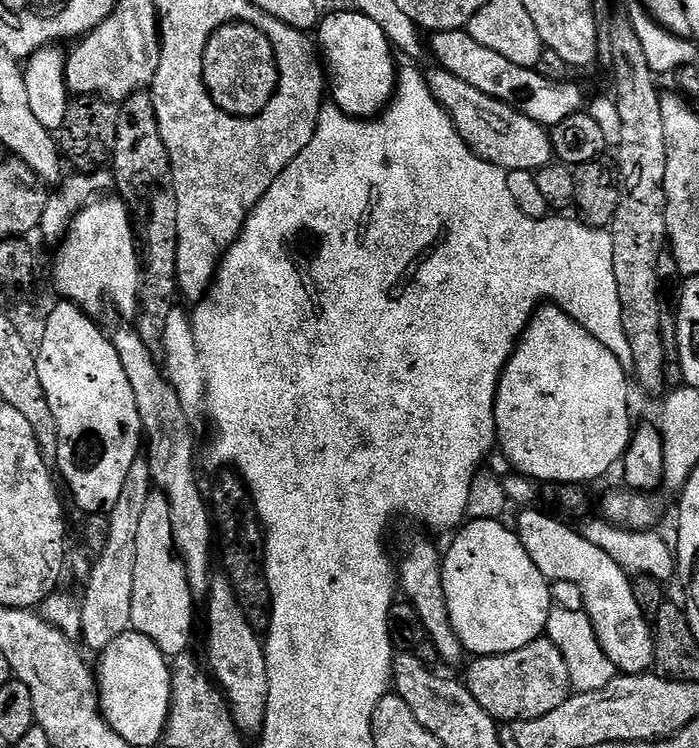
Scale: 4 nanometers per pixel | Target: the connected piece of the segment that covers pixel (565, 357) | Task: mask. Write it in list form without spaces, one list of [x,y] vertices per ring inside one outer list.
[[[555,302],[545,303],[536,309],[528,328],[520,338],[520,343],[516,345],[515,352],[504,367],[504,373],[500,375],[500,385],[496,391],[496,435],[498,437],[499,451],[504,451],[504,456],[513,464],[515,471],[521,476],[531,478],[533,481],[570,482],[571,484],[587,485],[588,480],[596,480],[599,476],[604,476],[612,467],[619,465],[624,458],[624,451],[628,449],[628,444],[632,440],[634,423],[632,424],[632,412],[628,409],[628,376],[625,365],[620,363],[615,354],[598,338],[594,338],[583,326],[574,318],[570,318],[562,311]]]

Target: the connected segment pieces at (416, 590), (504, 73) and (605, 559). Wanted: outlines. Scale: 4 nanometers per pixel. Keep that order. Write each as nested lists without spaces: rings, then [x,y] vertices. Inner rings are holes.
[[[416,536],[408,544],[408,549],[404,552],[404,557],[398,560],[398,580],[407,599],[413,608],[418,610],[422,618],[427,635],[430,640],[436,643],[436,648],[440,651],[440,656],[448,664],[456,664],[466,656],[464,647],[460,645],[460,639],[455,630],[452,629],[448,607],[444,601],[444,583],[442,582],[442,552],[436,549],[428,540]]]
[[[467,30],[459,32],[437,32],[431,37],[430,48],[436,51],[435,63],[450,74],[462,78],[462,82],[470,82],[474,90],[482,90],[482,94],[490,94],[490,98],[498,98],[511,108],[517,108],[526,118],[534,118],[534,122],[545,126],[555,126],[575,112],[585,111],[586,97],[576,82],[551,80],[536,68],[523,68],[510,58],[502,58],[494,50],[488,50],[472,37]]]
[[[532,510],[521,511],[524,513],[514,528],[538,570],[549,582],[574,582],[582,590],[584,611],[592,619],[602,650],[606,650],[617,670],[629,676],[647,673],[656,663],[656,638],[653,625],[644,617],[644,608],[632,589],[633,577],[606,550],[584,537],[583,531],[575,532],[571,523],[547,511],[528,511]]]

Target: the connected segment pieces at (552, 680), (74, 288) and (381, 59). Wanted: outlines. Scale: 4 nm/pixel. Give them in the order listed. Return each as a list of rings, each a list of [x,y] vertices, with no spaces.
[[[547,638],[530,642],[530,646],[522,650],[497,656],[478,656],[471,662],[466,686],[482,710],[486,710],[498,722],[542,718],[542,714],[558,710],[558,706],[573,695],[566,658],[562,658],[558,646]]]
[[[100,198],[82,209],[73,218],[68,233],[55,249],[56,288],[65,301],[77,304],[89,314],[97,314],[109,300],[124,316],[135,317],[142,304],[142,256],[136,253],[136,236],[132,233],[132,220],[128,208],[120,200]]]
[[[347,10],[348,12],[332,12],[323,17],[318,25],[318,33],[320,32],[320,40],[318,36],[318,48],[322,53],[323,63],[326,65],[326,76],[330,81],[330,92],[332,92],[336,97],[334,97],[334,103],[336,107],[343,109],[348,116],[354,116],[357,118],[375,118],[381,113],[383,113],[384,109],[388,107],[389,104],[392,103],[396,90],[398,87],[398,60],[394,55],[394,49],[390,41],[386,38],[386,34],[382,34],[382,26],[378,26],[378,22],[373,22],[370,18],[366,18],[366,14],[362,14],[361,12],[357,12],[355,10]]]

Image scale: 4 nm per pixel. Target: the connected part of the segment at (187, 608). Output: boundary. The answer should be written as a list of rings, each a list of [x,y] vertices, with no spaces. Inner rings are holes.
[[[154,490],[147,499],[138,524],[137,557],[134,570],[134,595],[131,602],[132,628],[151,638],[169,658],[191,649],[194,630],[194,593],[184,561],[176,549],[170,504],[166,495]]]

